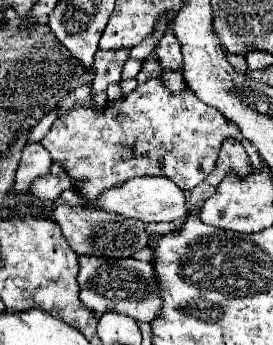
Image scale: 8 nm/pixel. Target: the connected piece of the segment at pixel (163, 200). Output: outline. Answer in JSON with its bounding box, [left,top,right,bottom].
[93,176,187,222]

